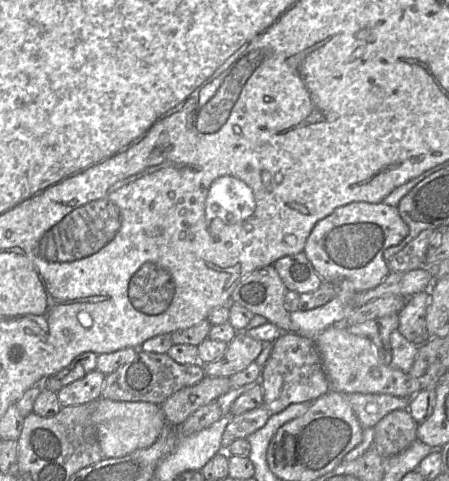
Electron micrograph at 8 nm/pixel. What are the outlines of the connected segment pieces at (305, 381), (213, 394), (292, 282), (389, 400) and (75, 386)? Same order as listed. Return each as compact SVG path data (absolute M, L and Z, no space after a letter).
M283 332L273 342L259 383L263 389L263 404L270 415L283 411L291 404L313 402L330 391L315 340L293 332Z
M205 376L195 385L180 389L161 405L167 424L183 423L197 409L216 401L232 389L228 377Z
M303 251L281 257L273 263L273 266L287 289L299 294L315 291L323 283Z
M347 394L358 421L363 428L374 428L374 426L387 414L400 409L408 409L411 397L398 397L389 394Z
M98 370L88 373L82 379L74 381L58 392L62 407L85 404L101 397L106 375Z

